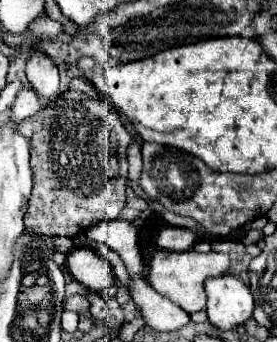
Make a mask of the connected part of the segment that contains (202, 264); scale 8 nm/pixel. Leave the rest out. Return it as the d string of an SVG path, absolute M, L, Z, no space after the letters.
M194 249L176 253L176 251L156 251L149 263L148 282L162 295L170 297L172 303L182 307L186 313L196 313L204 309L206 295L204 295L204 281L208 277L224 275L228 271L228 255L222 253L196 253Z

